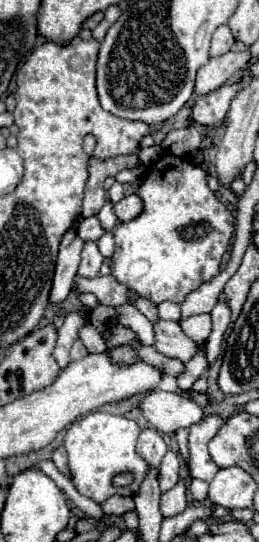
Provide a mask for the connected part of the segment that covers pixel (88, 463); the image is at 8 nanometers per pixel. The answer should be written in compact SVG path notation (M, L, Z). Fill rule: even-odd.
M94 411L84 415L84 419L74 421L64 435L64 447L68 451L68 469L72 473L72 483L78 493L90 497L98 505L104 503L112 495L132 497L138 493L144 477L150 471L150 465L136 453L136 439L140 435L140 427L134 419L112 415L106 411ZM118 471L136 471L136 481L128 487L114 487L112 477Z

